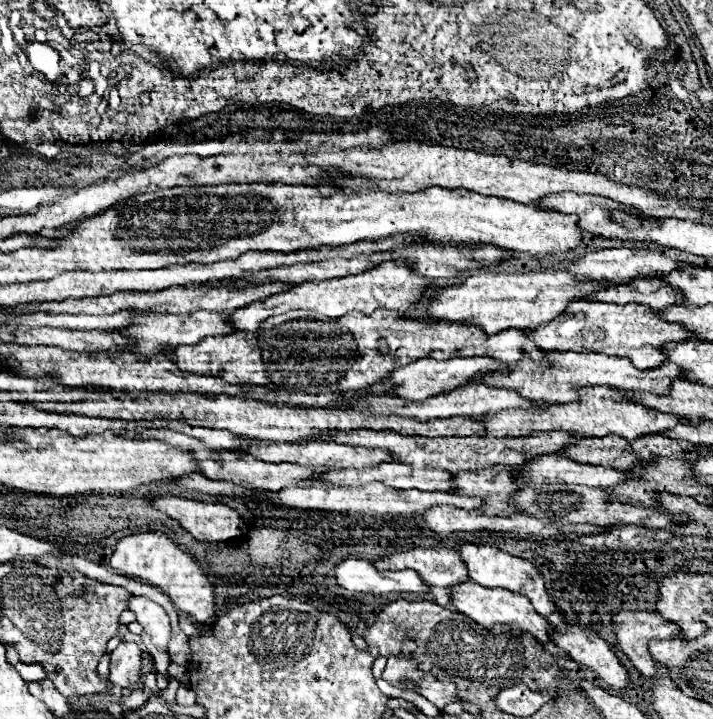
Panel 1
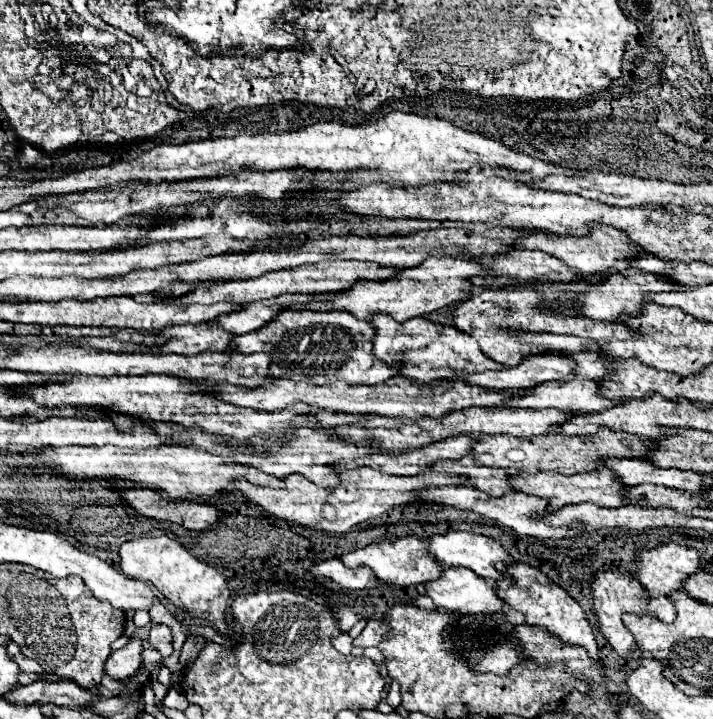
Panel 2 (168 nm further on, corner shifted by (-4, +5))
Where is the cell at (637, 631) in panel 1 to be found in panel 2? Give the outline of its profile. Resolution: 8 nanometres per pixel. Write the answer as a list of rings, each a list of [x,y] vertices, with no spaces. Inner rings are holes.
[[[598,570],[592,580],[590,580],[590,592],[592,592],[592,600],[594,600],[594,614],[598,616],[598,624],[600,630],[604,634],[604,638],[608,640],[608,644],[620,654],[620,656],[630,656],[634,652],[634,638],[632,632],[624,626],[622,622],[622,614],[624,612],[634,612],[634,614],[646,614],[646,604],[648,604],[648,596],[644,596],[644,590],[640,586],[640,582],[636,582],[632,576],[622,574],[618,570]]]

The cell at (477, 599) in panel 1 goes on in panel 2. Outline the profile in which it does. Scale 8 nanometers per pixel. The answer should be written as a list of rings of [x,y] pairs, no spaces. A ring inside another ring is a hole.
[[[442,566],[442,574],[440,578],[424,584],[424,594],[428,598],[432,598],[434,606],[438,610],[448,610],[448,612],[462,612],[462,614],[494,614],[498,610],[502,610],[504,602],[496,596],[496,590],[490,582],[486,582],[484,578],[472,574],[472,570],[466,568],[456,568],[456,566]]]

